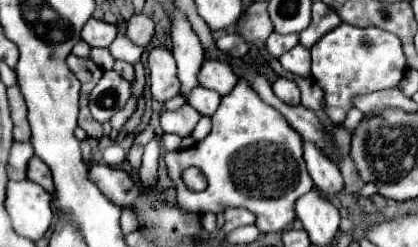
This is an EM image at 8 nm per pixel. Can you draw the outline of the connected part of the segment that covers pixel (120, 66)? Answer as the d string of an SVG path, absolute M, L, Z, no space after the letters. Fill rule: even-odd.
M115 60L115 64L113 64L113 70L115 70L117 74L121 74L123 78L127 78L129 82L133 82L133 78L135 78L133 66L131 66L129 62L123 62L123 60Z

